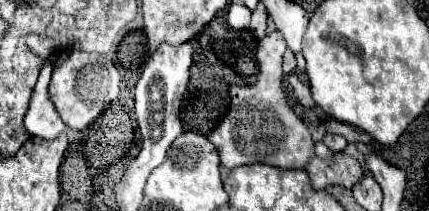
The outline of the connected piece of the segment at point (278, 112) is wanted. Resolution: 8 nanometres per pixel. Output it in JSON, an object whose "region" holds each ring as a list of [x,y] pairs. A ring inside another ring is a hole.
{"region":[[[280,31],[268,33],[258,41],[256,62],[260,65],[258,81],[248,87],[230,85],[230,107],[228,115],[212,131],[208,141],[218,149],[224,167],[234,169],[248,163],[266,163],[280,169],[304,169],[308,161],[316,155],[314,141],[302,119],[288,107],[286,95],[282,91],[282,55],[286,51],[286,39]],[[258,103],[258,109],[250,113],[250,107]]]}

